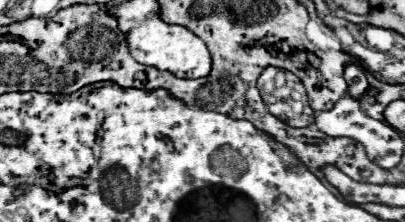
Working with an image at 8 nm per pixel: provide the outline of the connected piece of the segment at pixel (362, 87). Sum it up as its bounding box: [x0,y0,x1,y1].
[345,64,369,100]

